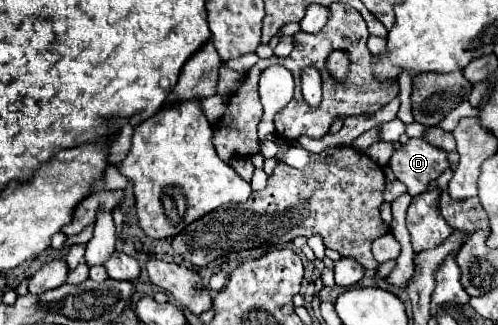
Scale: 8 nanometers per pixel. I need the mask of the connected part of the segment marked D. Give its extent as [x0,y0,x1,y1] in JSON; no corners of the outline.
[390,139,450,197]

